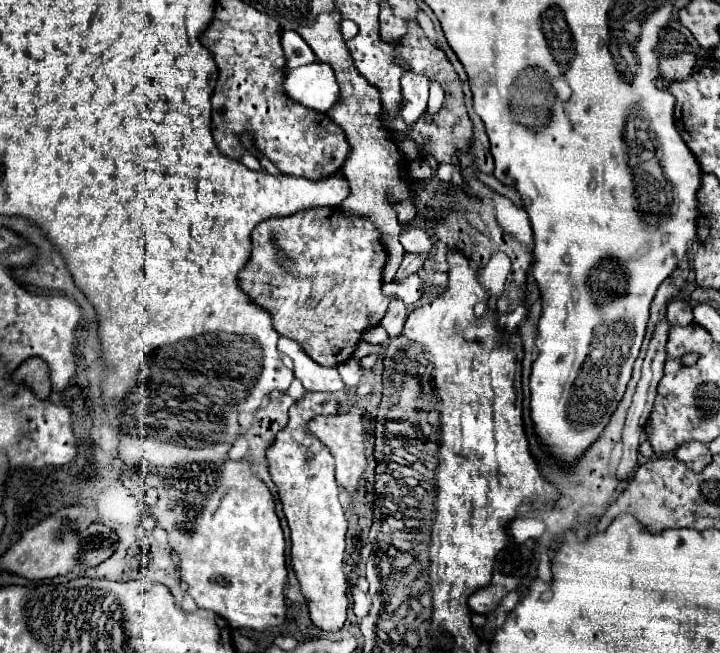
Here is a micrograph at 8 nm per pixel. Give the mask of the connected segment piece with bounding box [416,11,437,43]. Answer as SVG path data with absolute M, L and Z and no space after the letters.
M422 11L418 12L416 17L419 26L423 29L424 33L428 35L428 38L432 42L437 42L436 31L434 29L434 24L431 19Z

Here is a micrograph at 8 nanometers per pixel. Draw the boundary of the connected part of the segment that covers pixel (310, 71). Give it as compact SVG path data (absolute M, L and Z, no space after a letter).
M314 61L312 65L304 65L304 67L298 67L298 69L288 69L284 73L284 93L304 107L312 107L320 113L326 113L336 103L336 99L340 95L340 87L336 83L332 67L328 63Z

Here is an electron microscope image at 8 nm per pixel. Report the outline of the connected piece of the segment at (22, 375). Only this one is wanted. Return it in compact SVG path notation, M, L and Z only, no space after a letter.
M32 357L26 359L12 375L16 383L28 385L38 399L46 399L52 393L52 383L50 383L50 369L44 359Z

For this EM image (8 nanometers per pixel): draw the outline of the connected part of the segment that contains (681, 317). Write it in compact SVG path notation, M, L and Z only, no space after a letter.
M674 299L668 305L668 323L670 325L688 325L692 323L692 307L680 299Z

